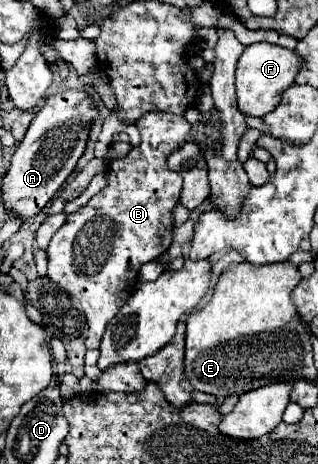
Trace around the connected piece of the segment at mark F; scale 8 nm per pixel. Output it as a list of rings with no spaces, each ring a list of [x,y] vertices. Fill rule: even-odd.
[[[269,43],[247,45],[237,61],[237,71],[235,71],[239,111],[251,117],[265,117],[267,113],[271,113],[279,105],[281,93],[293,85],[299,69],[301,69],[301,57],[291,49]]]

